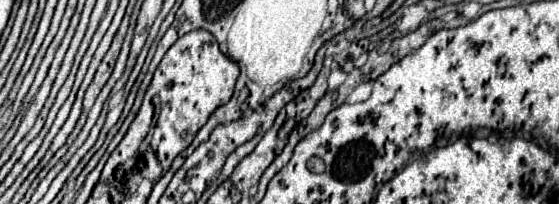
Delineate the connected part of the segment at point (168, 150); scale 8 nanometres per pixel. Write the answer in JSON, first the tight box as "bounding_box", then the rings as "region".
{"bounding_box":[108,30,240,172],"region":[[[192,30],[184,36],[180,36],[170,50],[164,54],[160,66],[154,72],[154,78],[146,90],[144,102],[140,106],[140,112],[136,114],[134,122],[130,124],[126,136],[122,138],[122,142],[116,146],[116,150],[110,154],[108,162],[112,162],[114,166],[122,166],[128,158],[136,158],[138,148],[142,138],[146,138],[150,124],[152,124],[152,116],[154,116],[154,104],[152,98],[158,96],[160,100],[160,114],[156,118],[156,128],[154,128],[154,136],[152,136],[152,150],[156,152],[158,162],[162,164],[162,170],[166,172],[172,164],[172,160],[184,150],[188,148],[188,144],[194,140],[196,132],[208,122],[210,114],[226,104],[232,98],[234,92],[234,84],[236,78],[240,74],[240,68],[234,60],[226,58],[220,48],[216,38],[206,32],[206,30]]]}

